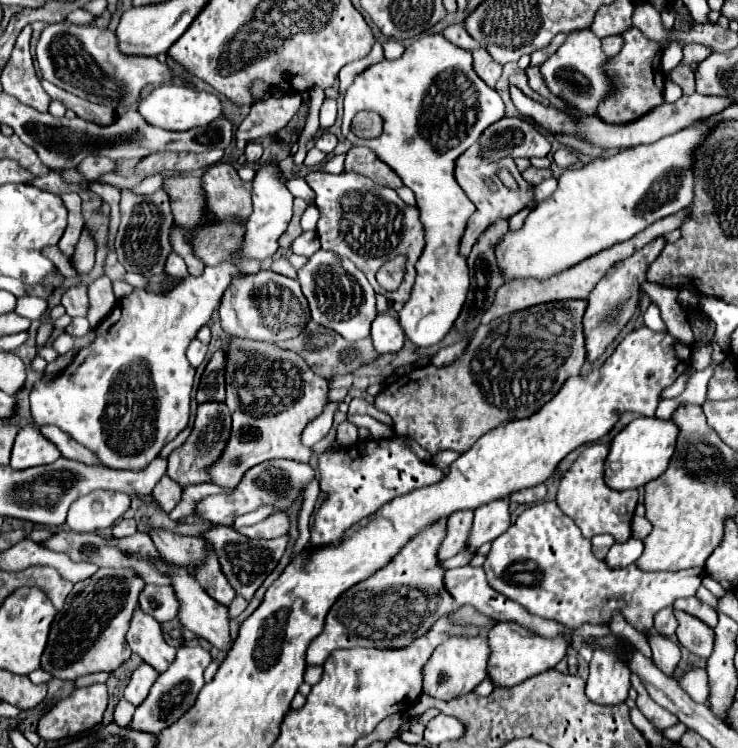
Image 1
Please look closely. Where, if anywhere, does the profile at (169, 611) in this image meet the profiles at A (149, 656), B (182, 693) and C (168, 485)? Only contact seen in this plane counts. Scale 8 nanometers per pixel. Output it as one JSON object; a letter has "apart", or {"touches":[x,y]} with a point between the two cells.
{"A":{"touches":[148,613]},"B":"apart","C":"apart"}

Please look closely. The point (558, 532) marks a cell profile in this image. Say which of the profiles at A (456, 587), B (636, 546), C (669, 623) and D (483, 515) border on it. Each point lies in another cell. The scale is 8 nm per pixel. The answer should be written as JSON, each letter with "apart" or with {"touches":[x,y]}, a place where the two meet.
{"A":{"touches":[520,604]},"B":{"touches":[615,567]},"C":{"touches":[659,611]},"D":{"touches":[501,533]}}

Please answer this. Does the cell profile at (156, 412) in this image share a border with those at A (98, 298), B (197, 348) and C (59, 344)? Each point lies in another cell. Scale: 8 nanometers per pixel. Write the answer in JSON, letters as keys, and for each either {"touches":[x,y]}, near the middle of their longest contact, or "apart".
{"A":{"touches":[107,315]},"B":{"touches":[186,356]},"C":{"touches":[89,343]}}

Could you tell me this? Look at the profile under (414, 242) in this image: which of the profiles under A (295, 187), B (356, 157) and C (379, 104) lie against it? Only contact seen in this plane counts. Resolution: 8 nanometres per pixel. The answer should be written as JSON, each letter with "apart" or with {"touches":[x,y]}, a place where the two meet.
{"A":{"touches":[311,188]},"B":{"touches":[365,176]},"C":{"touches":[421,252]}}

